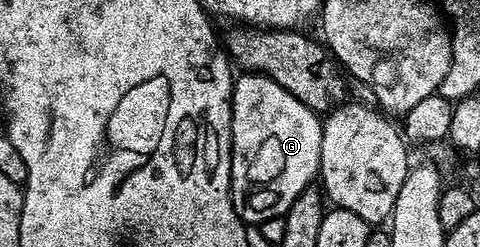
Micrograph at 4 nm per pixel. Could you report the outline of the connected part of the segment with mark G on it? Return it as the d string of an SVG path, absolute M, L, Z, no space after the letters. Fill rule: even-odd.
M241 72L232 82L232 206L240 220L259 226L266 219L283 217L294 199L317 180L322 155L323 120L306 107L286 87L278 87L274 79L263 73Z

